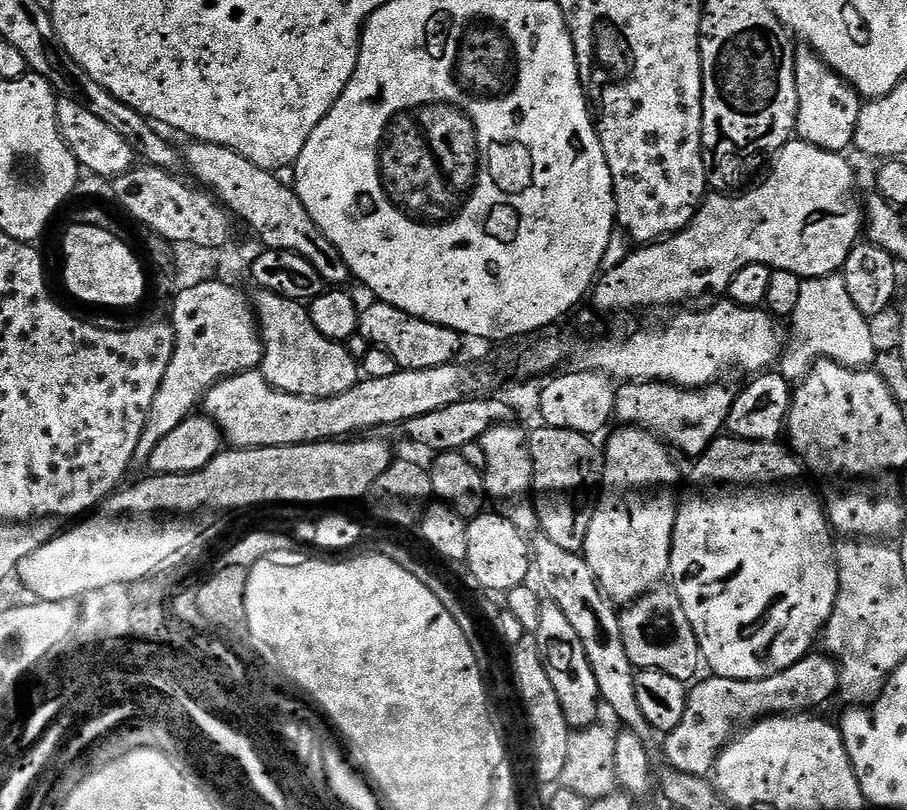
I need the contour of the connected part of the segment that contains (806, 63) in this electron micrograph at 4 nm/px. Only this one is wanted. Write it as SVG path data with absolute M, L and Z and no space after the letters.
M807 46L796 48L794 82L798 86L798 118L795 135L822 150L847 153L854 145L854 134L861 131L858 114L862 97L848 81L837 74L816 51Z

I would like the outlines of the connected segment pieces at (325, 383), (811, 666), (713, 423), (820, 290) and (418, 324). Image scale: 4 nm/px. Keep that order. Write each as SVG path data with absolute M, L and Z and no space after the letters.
M263 290L255 294L254 311L260 329L260 343L264 346L262 371L272 387L286 394L317 400L342 394L358 383L362 376L358 361L348 353L343 343L314 330L314 322L301 301Z
M809 654L802 657L794 666L774 674L770 678L761 680L731 680L721 676L709 675L708 680L700 678L688 688L688 701L686 714L682 714L682 722L674 726L664 737L664 756L668 759L669 769L694 774L695 776L708 776L715 769L716 759L720 751L734 735L735 726L739 720L755 722L765 716L780 716L783 714L804 714L809 710L816 710L819 704L824 704L833 695L837 695L840 686L840 669L835 660L827 654Z
M624 382L616 390L615 419L624 426L643 426L661 437L665 444L677 453L685 452L689 458L701 456L711 446L712 441L721 435L722 426L727 425L728 413L703 412L704 395L700 390L685 390L674 384L656 382L651 385L652 397L645 404L640 404L631 383Z
M843 275L802 279L802 295L790 318L792 336L787 337L786 351L778 361L778 371L790 382L799 382L817 360L825 358L847 364L849 368L872 366L876 363L878 345L872 337L869 317L854 304Z
M372 302L360 313L358 334L366 338L373 348L386 350L390 358L394 358L397 369L430 370L434 366L446 366L457 359L460 352L462 337L460 333L446 326L438 326L434 322L426 322L422 318L414 318L402 310L389 304Z

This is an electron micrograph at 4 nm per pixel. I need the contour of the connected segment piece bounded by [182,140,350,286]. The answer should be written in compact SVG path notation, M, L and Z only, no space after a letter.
M205 140L188 142L184 152L182 148L182 164L188 167L193 176L191 179L219 200L239 223L241 220L264 243L261 245L265 249L286 250L306 258L310 266L318 270L325 285L347 285L344 283L350 280L350 273L342 254L334 242L330 242L330 238L318 230L314 218L306 214L306 206L302 206L295 187L288 185L287 188L277 173L262 170L262 166L254 166L254 162L250 162L250 158L242 158L235 147Z

